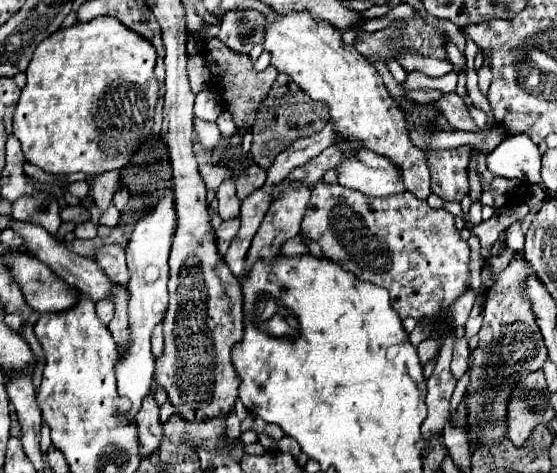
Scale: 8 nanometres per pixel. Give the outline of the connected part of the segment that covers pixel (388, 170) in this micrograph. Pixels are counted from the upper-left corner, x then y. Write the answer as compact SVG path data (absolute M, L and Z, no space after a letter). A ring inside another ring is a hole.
M368 149L350 153L350 159L346 159L336 173L340 185L358 189L370 197L388 197L406 191L400 169L388 157Z

